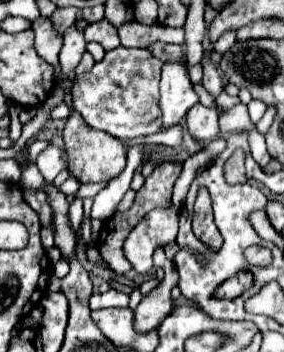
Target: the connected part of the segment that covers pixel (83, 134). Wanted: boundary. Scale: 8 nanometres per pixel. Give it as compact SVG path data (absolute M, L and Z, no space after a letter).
M65 90L63 102L71 108L71 116L67 118L67 124L65 124L65 130L63 130L65 150L67 150L67 158L69 158L69 172L79 182L103 182L103 180L119 176L123 172L123 168L125 168L125 156L127 156L127 150L125 150L123 142L109 136L107 132L89 128L85 124L85 120L81 118L81 114L73 108L69 90Z

